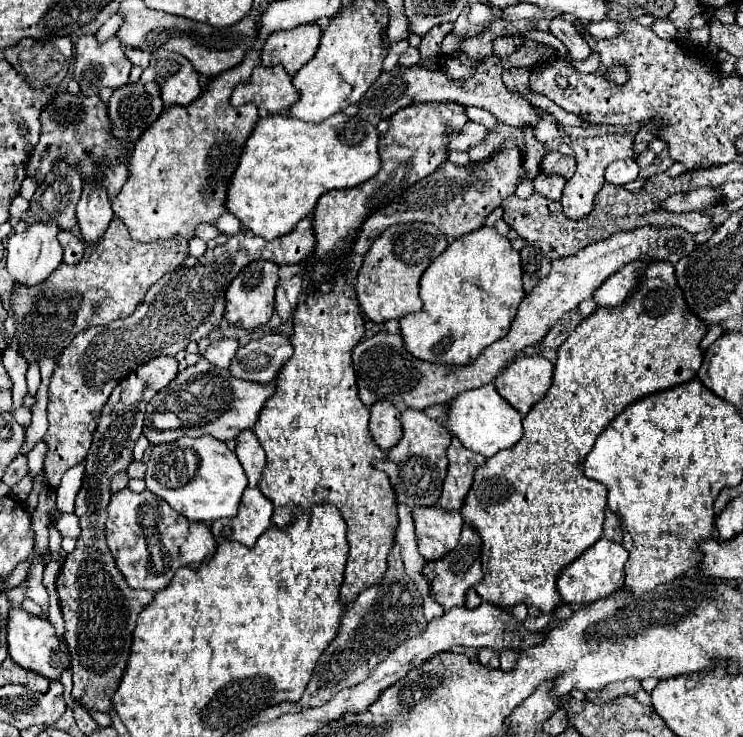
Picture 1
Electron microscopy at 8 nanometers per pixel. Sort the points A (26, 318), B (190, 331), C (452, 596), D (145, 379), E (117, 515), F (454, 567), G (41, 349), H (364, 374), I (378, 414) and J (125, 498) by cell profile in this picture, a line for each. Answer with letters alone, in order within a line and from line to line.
A G
B
C F
D
E J
H
I

